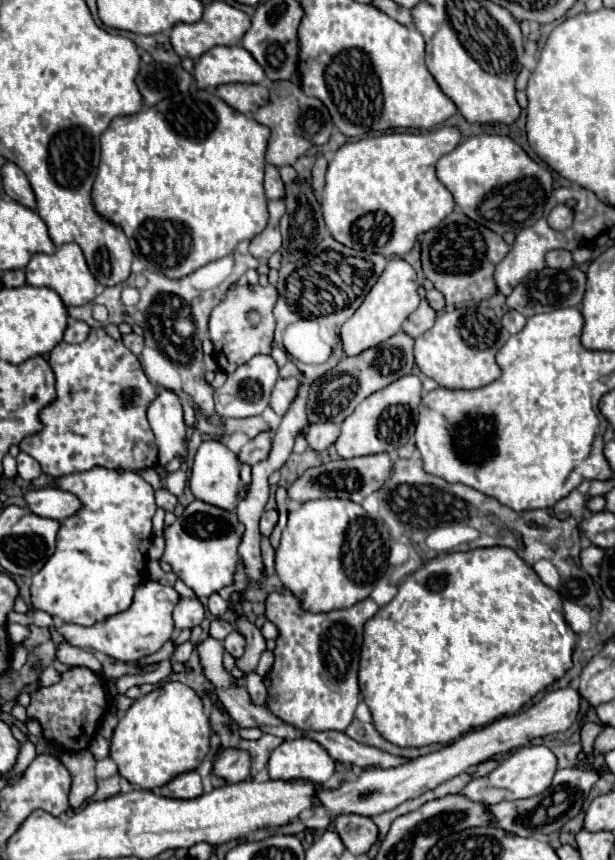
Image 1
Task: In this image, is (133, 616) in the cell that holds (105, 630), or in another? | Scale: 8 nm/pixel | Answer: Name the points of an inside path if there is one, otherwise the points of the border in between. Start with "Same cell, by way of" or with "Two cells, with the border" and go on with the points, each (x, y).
Same cell, by way of (119, 622)

